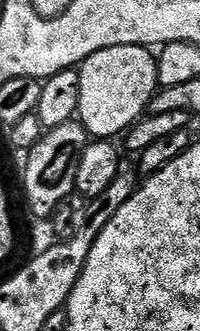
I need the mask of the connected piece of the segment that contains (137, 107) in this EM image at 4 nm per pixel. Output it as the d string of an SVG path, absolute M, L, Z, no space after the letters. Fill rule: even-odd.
M120 45L95 51L79 66L79 124L90 138L116 138L116 133L124 134L142 119L158 89L157 59L146 46Z

